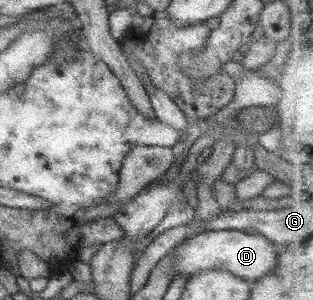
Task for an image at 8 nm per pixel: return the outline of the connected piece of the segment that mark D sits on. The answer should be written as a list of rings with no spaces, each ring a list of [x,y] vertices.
[[[235,229],[204,230],[186,238],[175,251],[174,275],[194,275],[200,271],[228,271],[245,282],[254,282],[271,274],[277,264],[278,253],[271,241],[260,234],[249,235]]]

